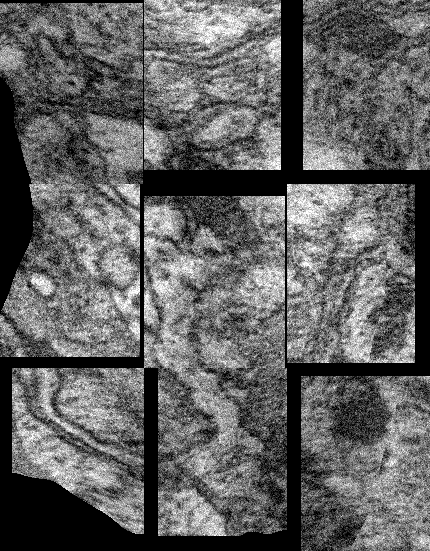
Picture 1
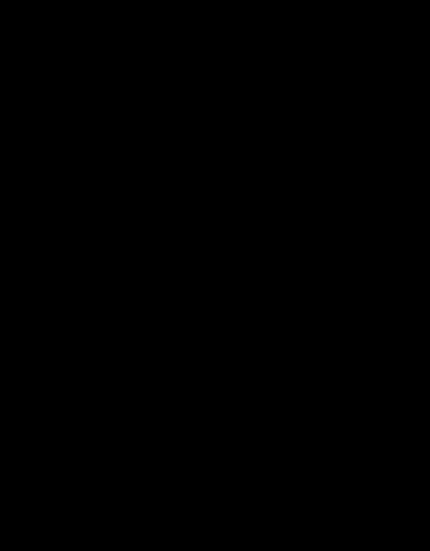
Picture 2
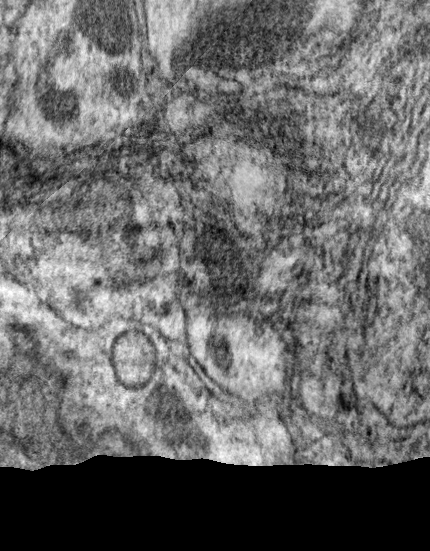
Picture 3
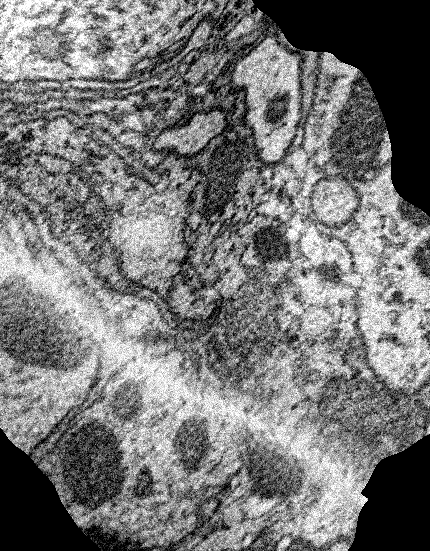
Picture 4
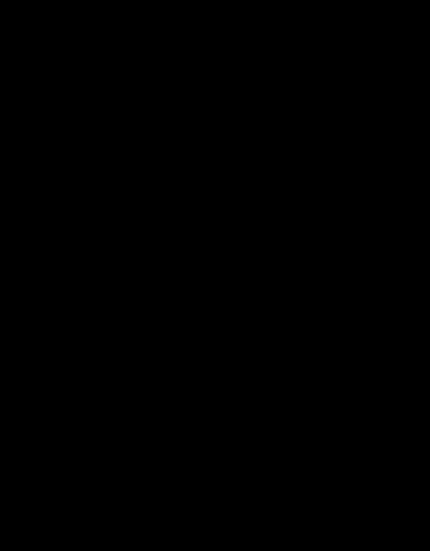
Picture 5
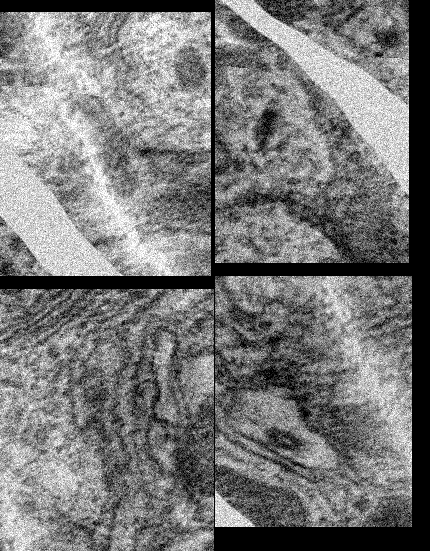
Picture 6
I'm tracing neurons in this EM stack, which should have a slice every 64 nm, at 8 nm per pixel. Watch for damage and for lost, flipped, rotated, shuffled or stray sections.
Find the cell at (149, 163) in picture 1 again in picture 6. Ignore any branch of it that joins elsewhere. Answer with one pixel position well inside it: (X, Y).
(270, 417)

